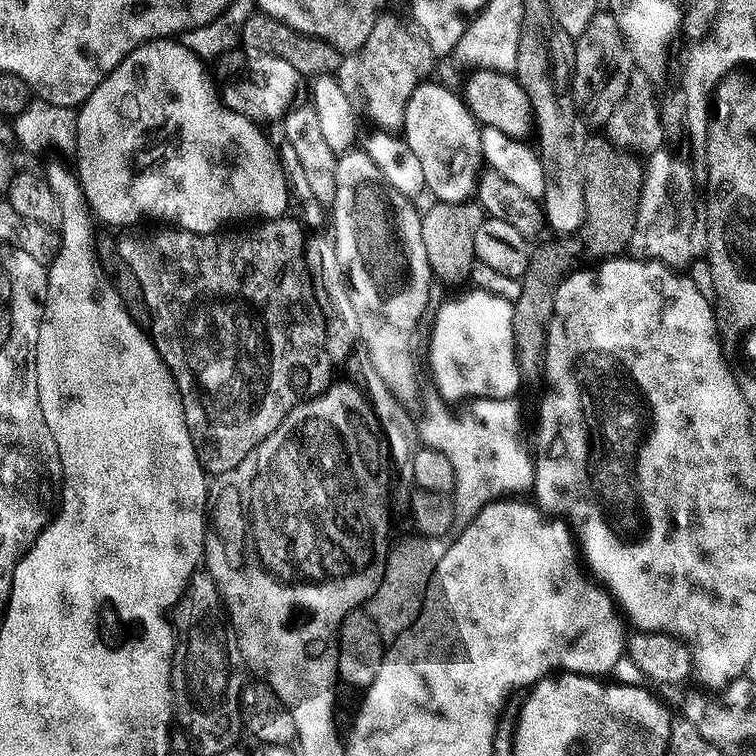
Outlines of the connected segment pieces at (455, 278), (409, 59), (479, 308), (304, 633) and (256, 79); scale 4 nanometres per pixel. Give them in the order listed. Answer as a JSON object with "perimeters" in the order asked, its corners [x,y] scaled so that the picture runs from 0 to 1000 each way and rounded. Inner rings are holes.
{"perimeters":[[[[571,267],[565,276],[560,276],[556,292],[558,294],[558,320],[563,324],[563,341],[569,341],[569,357],[578,372],[587,376],[608,376],[618,372],[624,364],[624,349],[631,344],[627,336],[627,310],[632,310],[632,299],[643,290],[643,282],[634,269],[615,267],[597,270],[595,267]]],[[[517,13],[509,15],[495,29],[495,40],[474,61],[471,69],[462,69],[450,81],[450,90],[442,98],[447,114],[458,123],[458,130],[501,173],[528,176],[537,156],[537,135],[542,124],[553,119],[556,111],[567,104],[574,75],[563,45],[538,20],[522,21]]],[[[623,385],[604,397],[590,398],[577,413],[571,451],[563,455],[563,481],[571,485],[575,517],[593,532],[612,526],[669,529],[681,525],[690,509],[680,458],[679,398],[647,386]]],[[[440,505],[435,508],[434,515],[425,524],[417,524],[414,529],[401,529],[393,540],[384,542],[384,548],[373,558],[373,563],[368,563],[368,569],[362,569],[362,574],[357,574],[347,586],[336,595],[331,595],[331,601],[325,601],[325,606],[320,606],[320,611],[315,611],[315,616],[310,616],[310,622],[299,622],[291,630],[284,631],[278,640],[278,702],[270,712],[270,738],[269,750],[280,761],[280,767],[286,771],[286,778],[291,782],[291,791],[296,795],[296,803],[302,811],[302,819],[307,827],[307,832],[312,835],[312,848],[317,856],[317,864],[323,872],[324,880],[329,885],[333,884],[340,889],[343,898],[351,905],[356,905],[362,913],[362,918],[368,918],[368,923],[373,923],[373,929],[378,934],[378,939],[384,939],[386,948],[397,947],[397,963],[393,968],[439,968],[447,962],[446,950],[435,950],[434,947],[415,947],[415,926],[447,926],[447,913],[443,905],[447,905],[448,886],[448,860],[447,837],[450,825],[466,808],[475,806],[478,802],[485,800],[488,791],[495,786],[495,780],[500,780],[500,775],[505,770],[505,759],[508,758],[508,745],[513,741],[516,729],[516,716],[513,717],[513,688],[516,689],[516,646],[511,639],[511,614],[505,607],[505,582],[495,570],[495,561],[487,549],[489,545],[487,530],[481,528],[480,519],[471,512],[470,507],[448,508]]],[[[308,66],[290,81],[291,106],[288,101],[288,120],[291,131],[304,146],[320,151],[335,161],[344,159],[374,160],[384,144],[393,136],[392,120],[399,111],[394,93],[366,87],[349,77]]]]}

